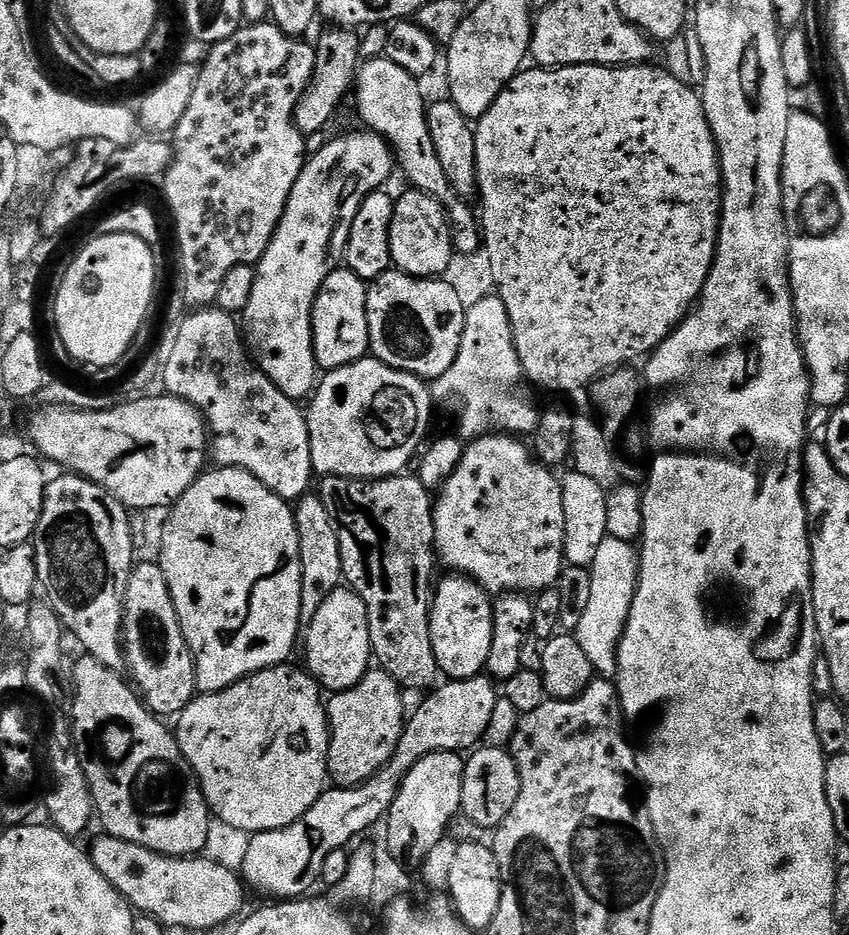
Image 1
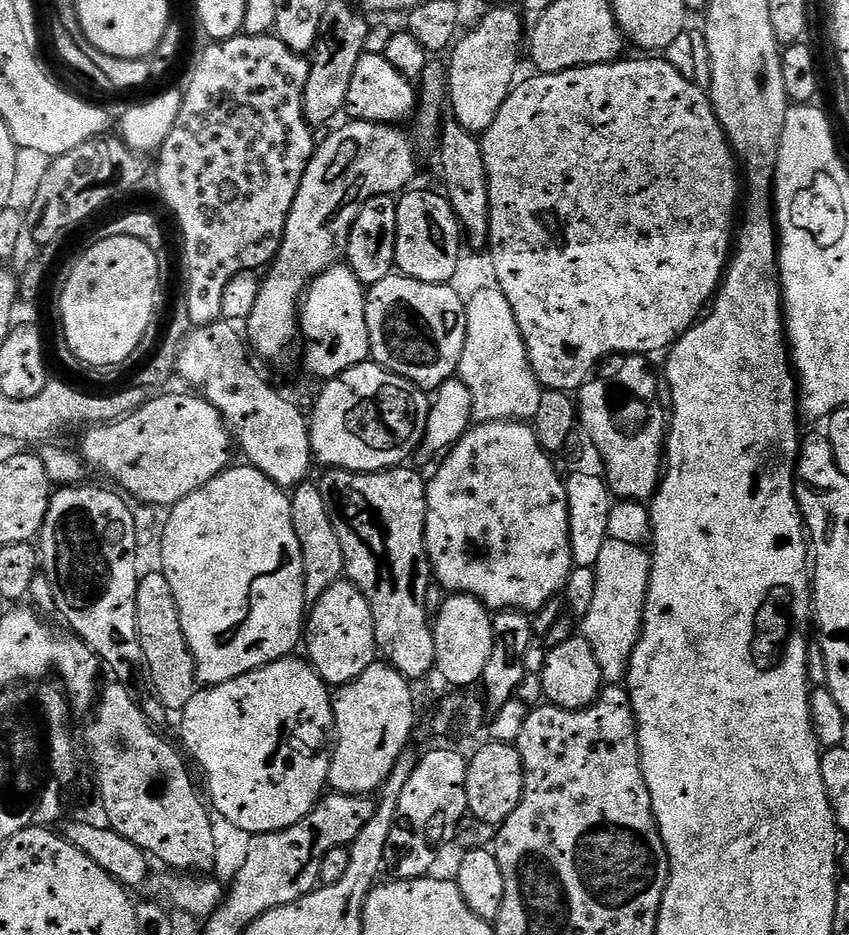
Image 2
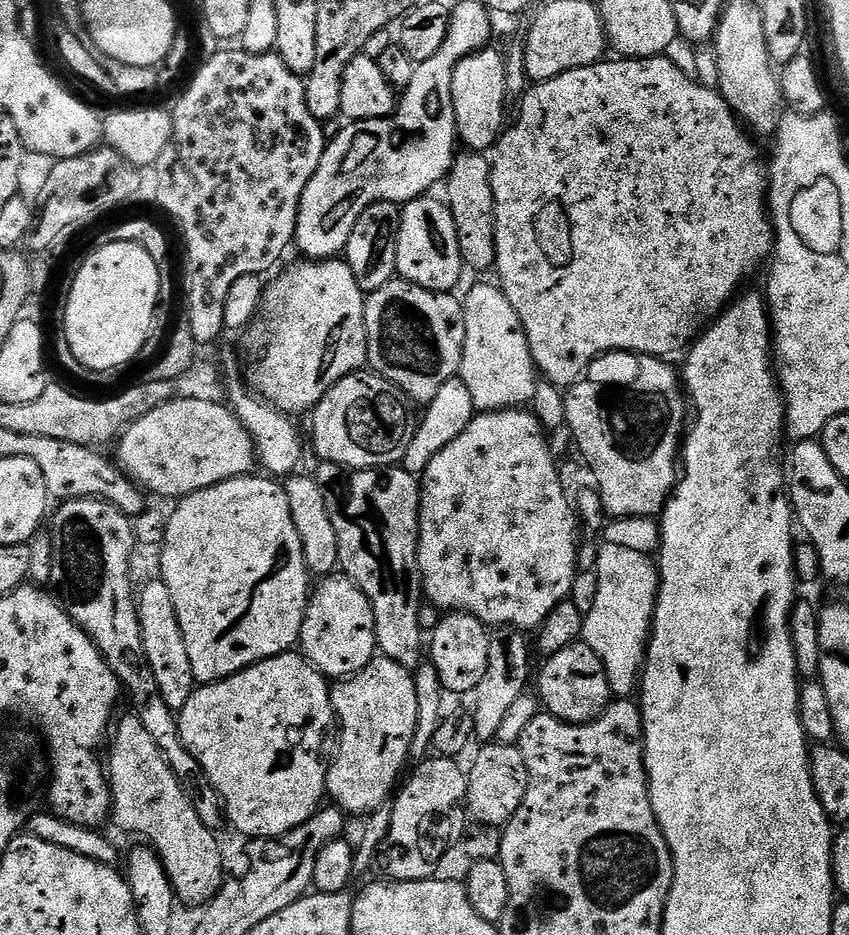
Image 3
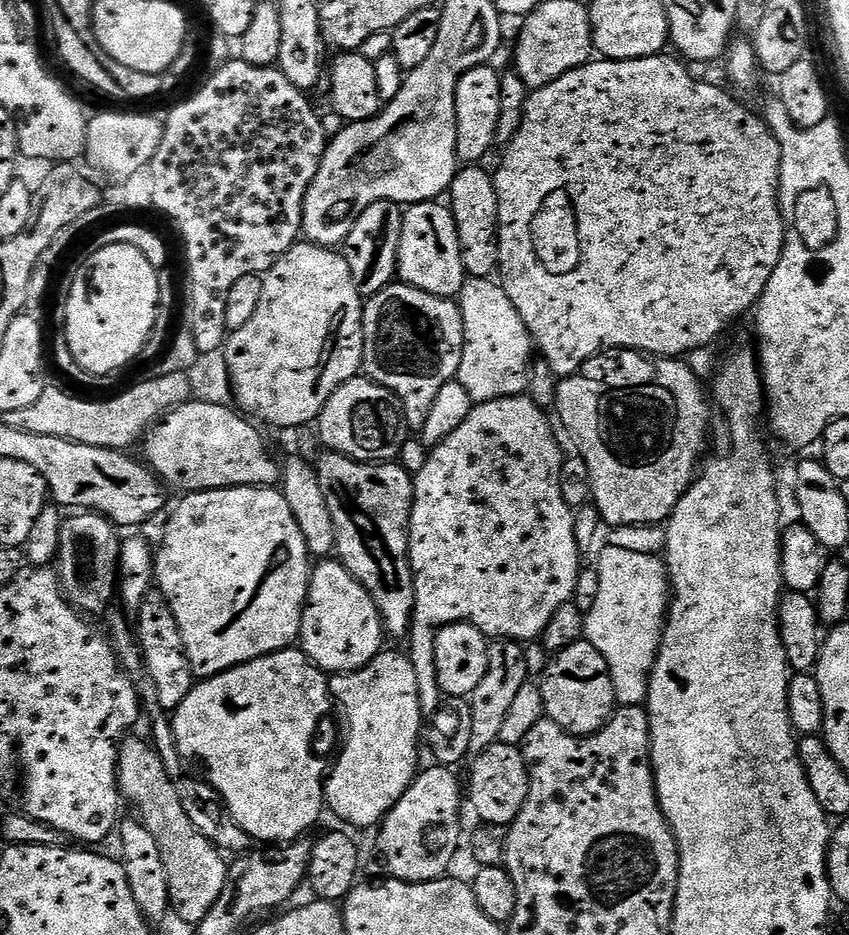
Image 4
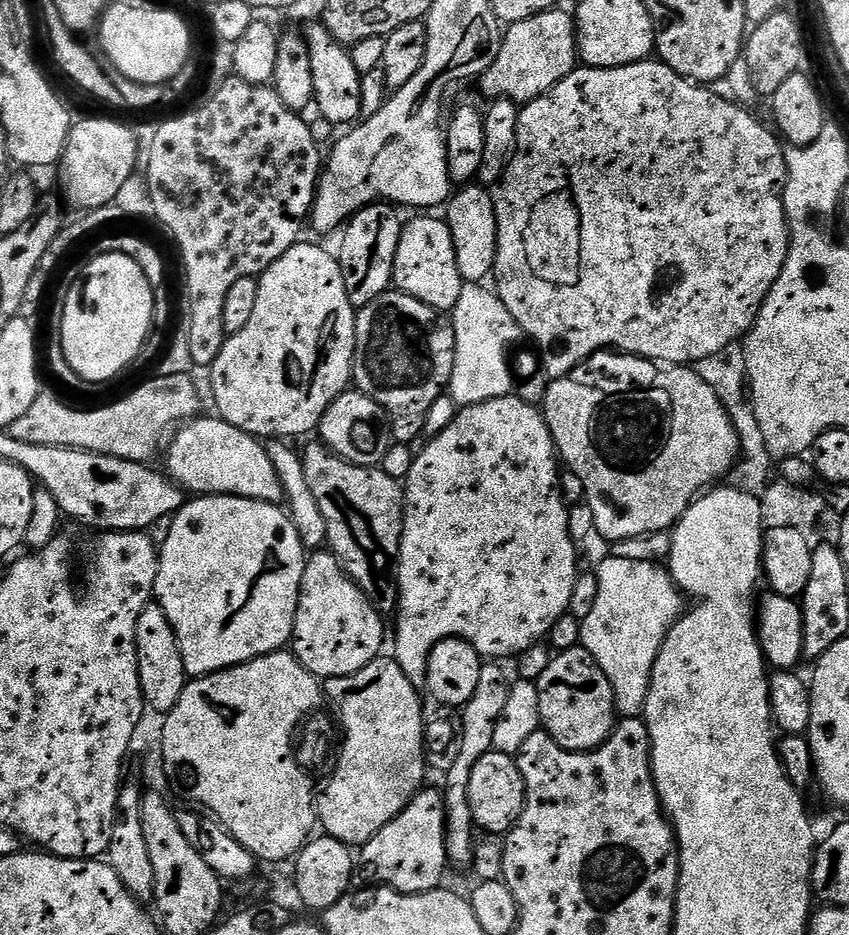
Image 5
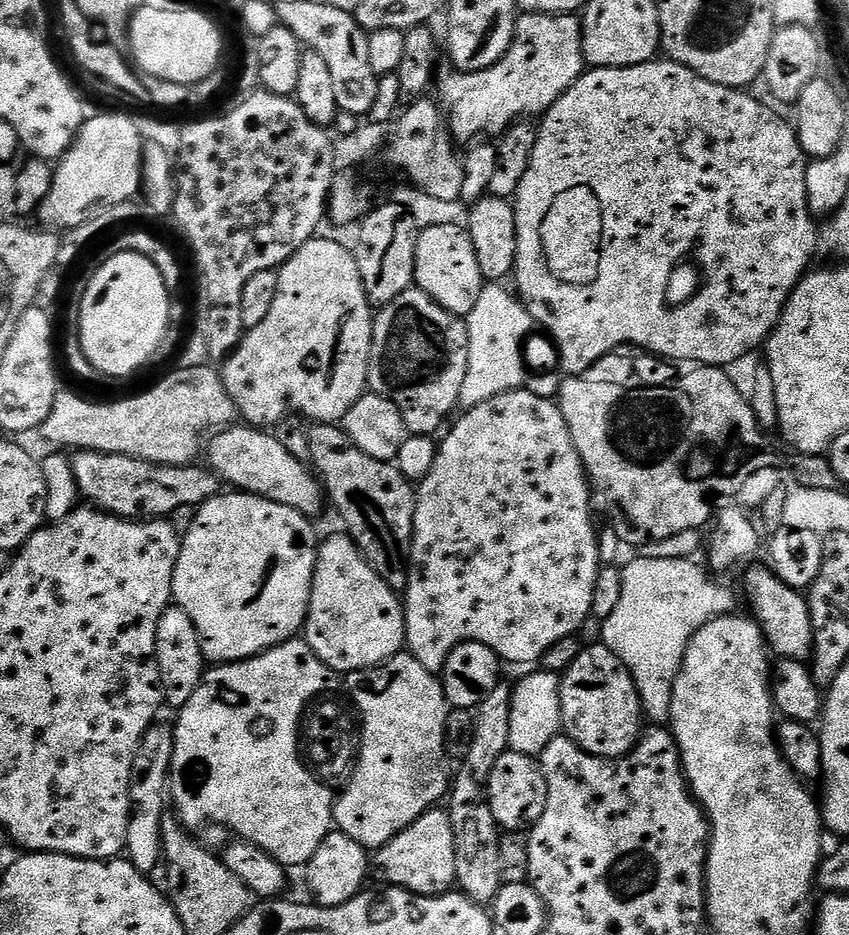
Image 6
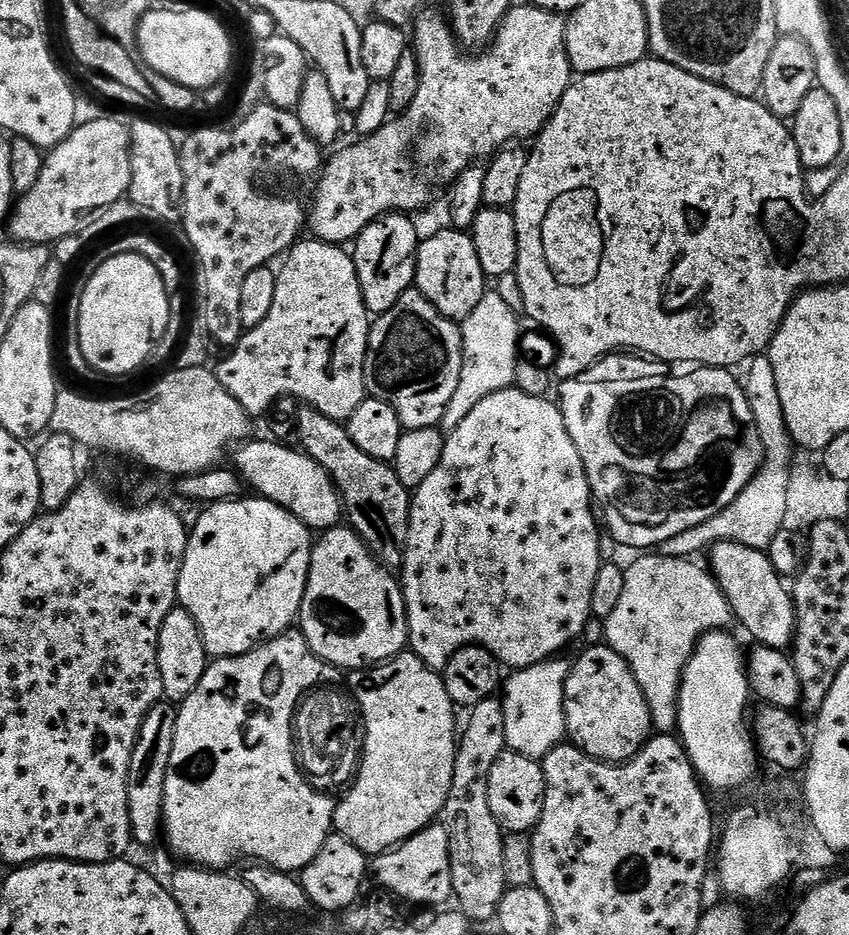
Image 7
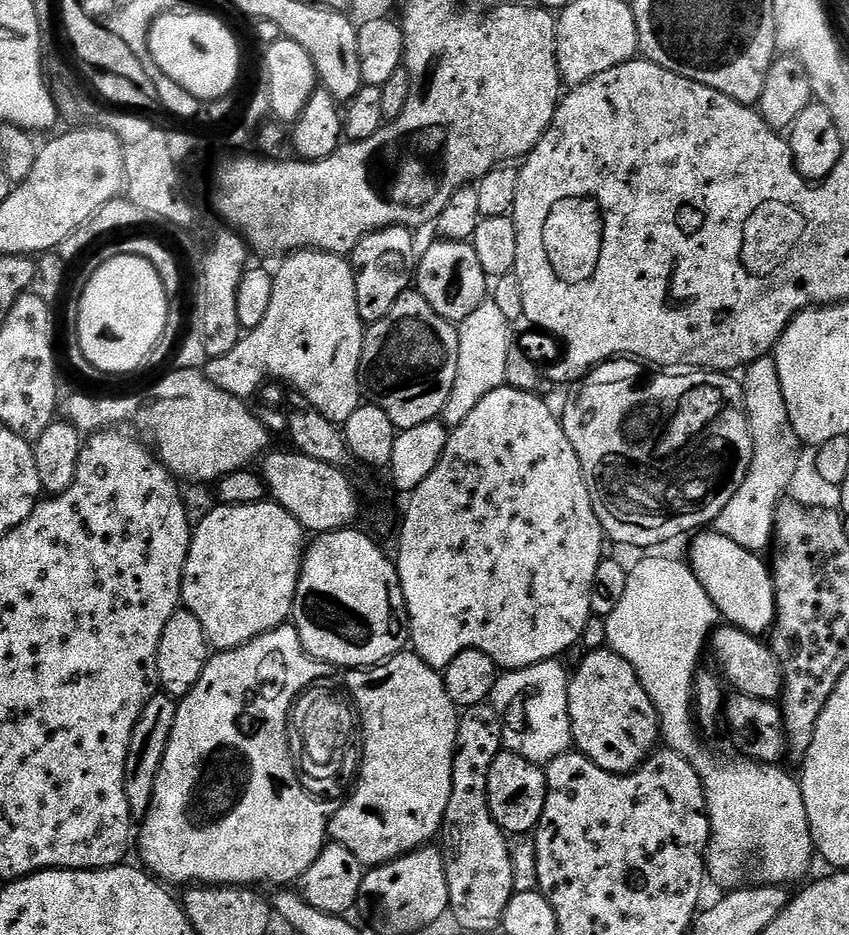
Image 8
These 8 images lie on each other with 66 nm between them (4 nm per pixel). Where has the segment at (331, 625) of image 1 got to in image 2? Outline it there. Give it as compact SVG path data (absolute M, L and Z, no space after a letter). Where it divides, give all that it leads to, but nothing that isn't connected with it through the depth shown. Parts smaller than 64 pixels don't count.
M339 579L318 598L316 604L311 605L302 633L302 644L308 647L308 663L325 684L343 686L352 683L378 660L370 602L366 602L364 595L347 579Z

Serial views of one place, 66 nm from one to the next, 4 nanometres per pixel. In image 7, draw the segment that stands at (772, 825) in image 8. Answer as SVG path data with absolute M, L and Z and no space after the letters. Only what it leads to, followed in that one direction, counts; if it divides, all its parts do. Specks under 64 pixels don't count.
M642 554L636 562L629 568L624 569L624 585L622 586L622 594L618 598L618 606L614 606L614 610L603 621L604 636L607 647L614 649L623 660L630 666L630 670L634 674L634 678L638 682L638 686L642 690L642 694L646 700L646 706L652 715L652 727L657 733L672 734L677 731L676 726L676 699L680 693L680 679L684 673L686 662L691 658L692 652L696 649L696 644L705 632L715 632L724 630L729 627L728 623L733 623L732 607L730 602L724 597L724 591L720 589L720 584L716 577L712 575L707 567L699 568L697 561L692 558L682 556L665 556L663 554Z

